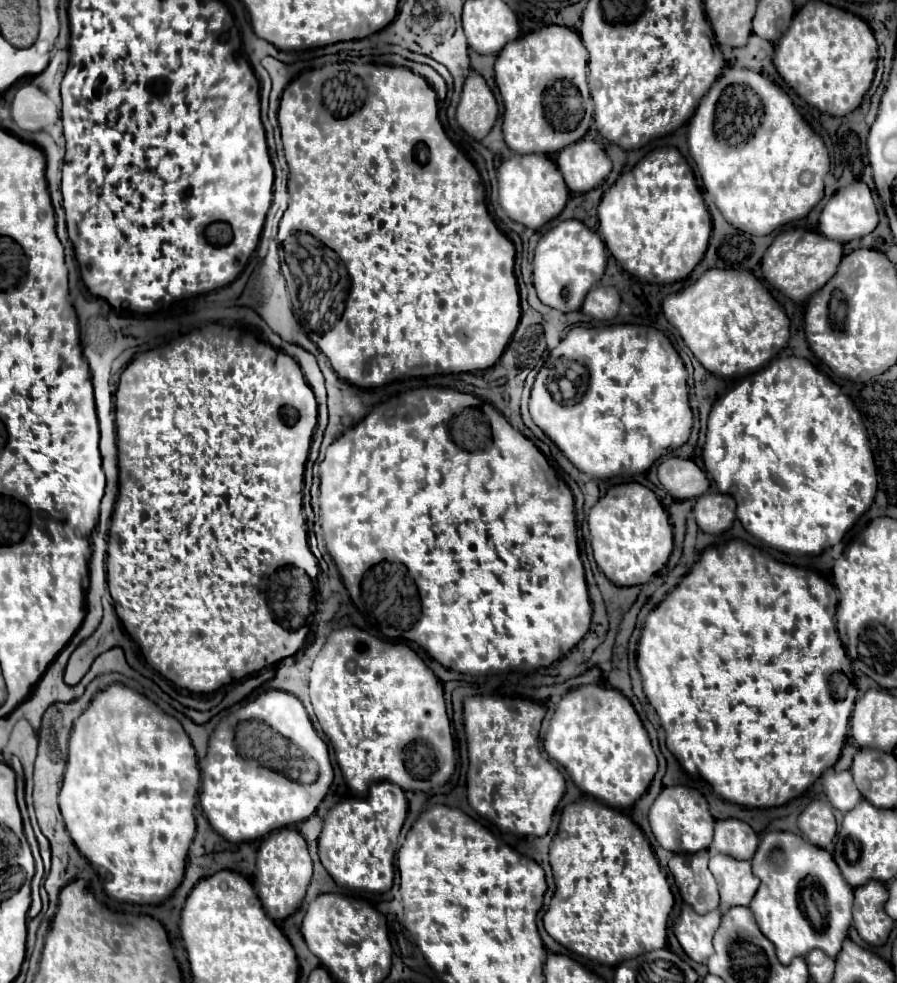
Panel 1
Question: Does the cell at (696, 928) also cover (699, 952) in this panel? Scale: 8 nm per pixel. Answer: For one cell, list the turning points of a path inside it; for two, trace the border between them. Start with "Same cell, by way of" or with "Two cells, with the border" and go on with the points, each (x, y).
Same cell, by way of (700, 948)

